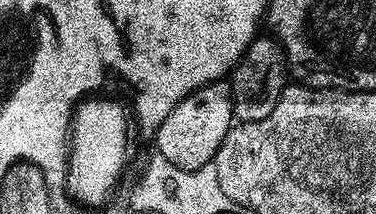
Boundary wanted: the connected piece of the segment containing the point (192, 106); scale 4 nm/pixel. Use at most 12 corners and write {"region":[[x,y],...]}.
{"region":[[228,80],[189,93],[159,123],[156,152],[212,162],[233,128]]}

